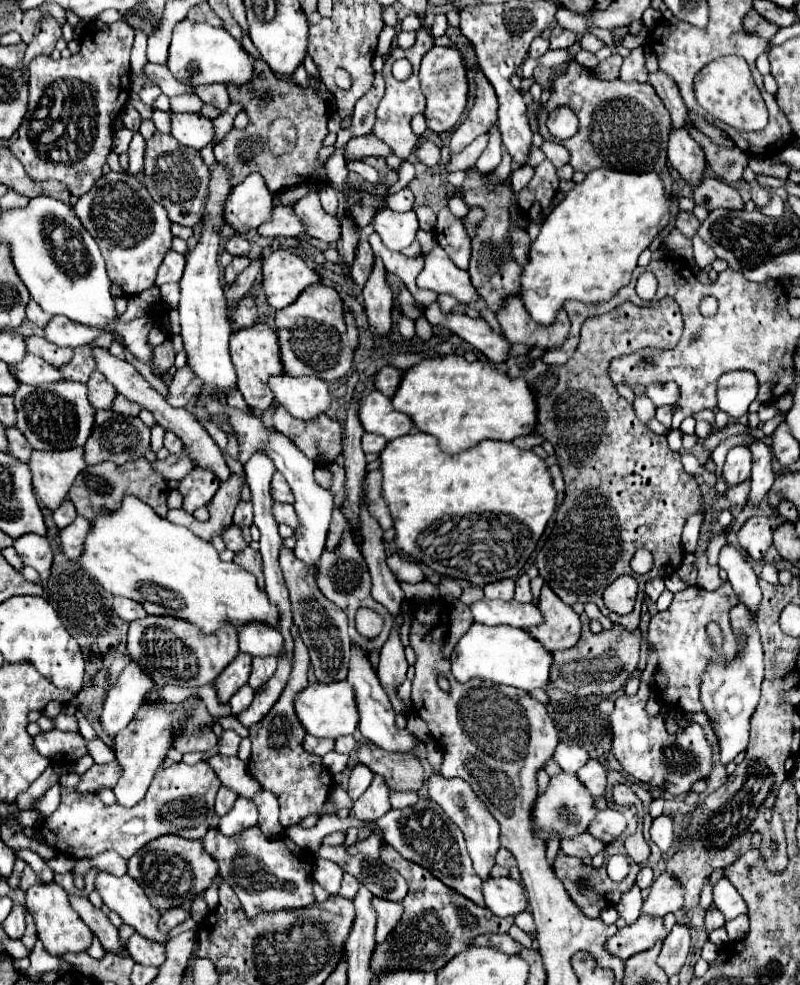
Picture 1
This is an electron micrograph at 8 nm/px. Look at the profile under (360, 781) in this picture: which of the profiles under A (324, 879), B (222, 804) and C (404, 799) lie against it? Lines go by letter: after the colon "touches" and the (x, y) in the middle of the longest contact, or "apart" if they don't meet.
A: apart
B: apart
C: apart

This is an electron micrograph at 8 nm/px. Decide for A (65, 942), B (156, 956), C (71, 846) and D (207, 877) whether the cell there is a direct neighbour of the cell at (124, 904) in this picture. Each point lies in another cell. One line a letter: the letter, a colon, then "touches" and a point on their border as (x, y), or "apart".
A: apart
B: touches (148, 938)
C: apart
D: touches (144, 893)

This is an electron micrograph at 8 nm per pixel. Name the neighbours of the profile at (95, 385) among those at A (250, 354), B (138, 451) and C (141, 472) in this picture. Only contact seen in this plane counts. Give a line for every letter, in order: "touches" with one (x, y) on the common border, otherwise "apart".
A: apart
B: touches (104, 409)
C: apart

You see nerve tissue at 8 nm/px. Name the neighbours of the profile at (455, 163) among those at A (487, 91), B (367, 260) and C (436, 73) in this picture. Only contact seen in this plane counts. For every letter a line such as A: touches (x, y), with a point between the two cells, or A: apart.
A: touches (468, 144)
B: apart
C: apart

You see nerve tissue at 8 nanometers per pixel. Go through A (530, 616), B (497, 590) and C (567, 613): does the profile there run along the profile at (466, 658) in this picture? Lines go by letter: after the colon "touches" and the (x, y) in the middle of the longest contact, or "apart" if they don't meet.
A: touches (501, 625)
B: apart
C: touches (539, 641)

